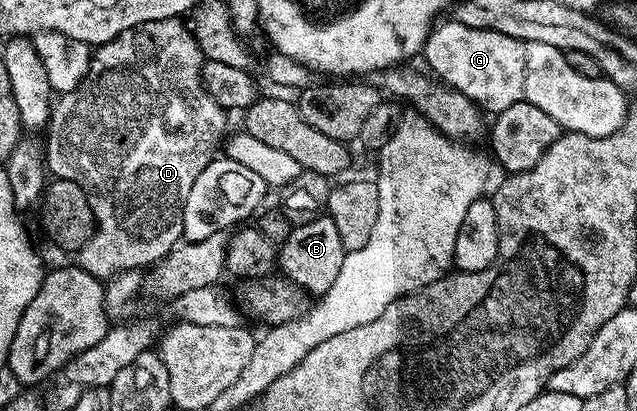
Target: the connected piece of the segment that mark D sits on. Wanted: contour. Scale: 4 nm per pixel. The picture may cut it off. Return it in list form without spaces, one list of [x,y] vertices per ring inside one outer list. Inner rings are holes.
[[[171,17],[170,19],[158,19],[154,23],[142,23],[130,31],[122,31],[122,35],[118,35],[110,43],[99,46],[93,52],[92,66],[86,75],[86,79],[82,79],[82,83],[78,87],[74,87],[74,91],[63,94],[53,104],[52,115],[48,118],[46,126],[46,134],[48,133],[46,169],[53,178],[78,183],[78,187],[82,187],[86,199],[90,199],[90,211],[94,211],[96,230],[92,233],[89,241],[78,250],[78,257],[80,257],[78,258],[78,264],[90,275],[101,279],[111,279],[117,273],[139,270],[141,268],[139,265],[151,267],[156,262],[161,261],[171,249],[181,244],[183,238],[183,207],[186,206],[186,197],[190,192],[190,187],[194,186],[194,181],[198,175],[201,175],[203,169],[217,156],[218,150],[226,137],[224,128],[228,125],[229,114],[221,105],[214,103],[214,99],[202,83],[200,73],[204,69],[205,60],[204,52],[196,42],[196,36],[181,18]]]

